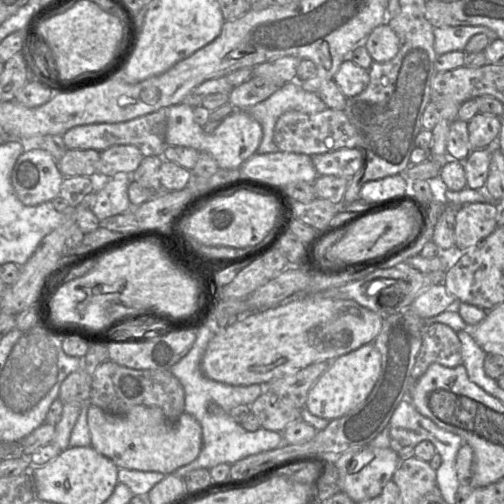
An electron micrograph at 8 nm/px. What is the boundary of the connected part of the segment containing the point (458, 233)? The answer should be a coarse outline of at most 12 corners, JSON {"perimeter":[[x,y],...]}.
{"perimeter":[[500,206],[456,209],[455,247],[477,245],[496,227]]}

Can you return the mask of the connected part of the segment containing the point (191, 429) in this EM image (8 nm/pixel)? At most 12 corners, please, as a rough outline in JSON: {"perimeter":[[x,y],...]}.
{"perimeter":[[91,404],[91,447],[118,468],[168,475],[193,462],[202,427],[158,407]]}

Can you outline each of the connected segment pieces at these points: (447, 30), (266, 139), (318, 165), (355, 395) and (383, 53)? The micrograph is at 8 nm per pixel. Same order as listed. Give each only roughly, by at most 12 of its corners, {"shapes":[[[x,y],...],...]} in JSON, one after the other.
{"shapes":[[[485,26],[434,28],[435,53],[464,51],[469,40],[485,34],[498,38]],[[300,82],[284,84],[245,111],[263,131],[257,154],[278,152],[274,128],[287,111],[327,108]],[[359,148],[311,157],[319,176],[351,178],[363,165]],[[373,343],[339,356],[305,407],[329,421],[361,404],[381,371]],[[387,22],[363,42],[373,61],[392,60],[399,38]]]}

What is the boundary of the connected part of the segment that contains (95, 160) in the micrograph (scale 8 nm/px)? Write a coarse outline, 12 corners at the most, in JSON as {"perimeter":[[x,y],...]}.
{"perimeter":[[67,150],[57,162],[64,177],[98,179],[101,151]]}

